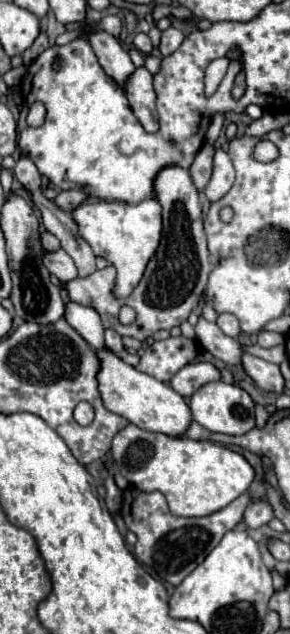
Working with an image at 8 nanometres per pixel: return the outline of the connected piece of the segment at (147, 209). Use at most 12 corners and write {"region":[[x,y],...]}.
{"region":[[157,199],[91,201],[71,213],[129,297],[161,239]]}

